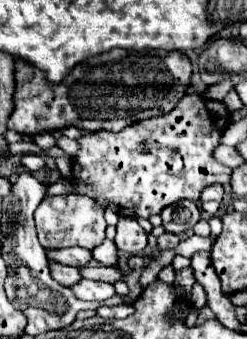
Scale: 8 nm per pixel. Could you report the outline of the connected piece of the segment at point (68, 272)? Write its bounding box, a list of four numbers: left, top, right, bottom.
[48,258,80,286]

